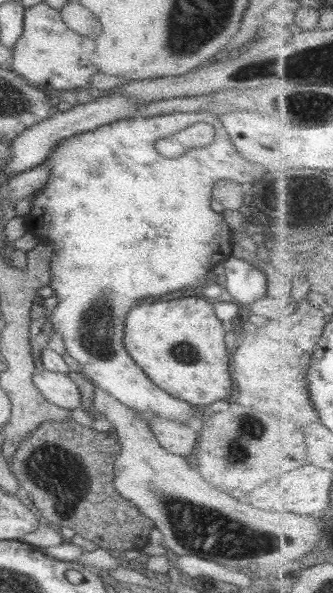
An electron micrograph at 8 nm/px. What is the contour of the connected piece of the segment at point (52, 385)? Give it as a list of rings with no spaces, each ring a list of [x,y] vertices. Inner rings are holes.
[[[42,367],[34,373],[33,382],[50,403],[65,410],[82,407],[80,389],[68,374]]]

